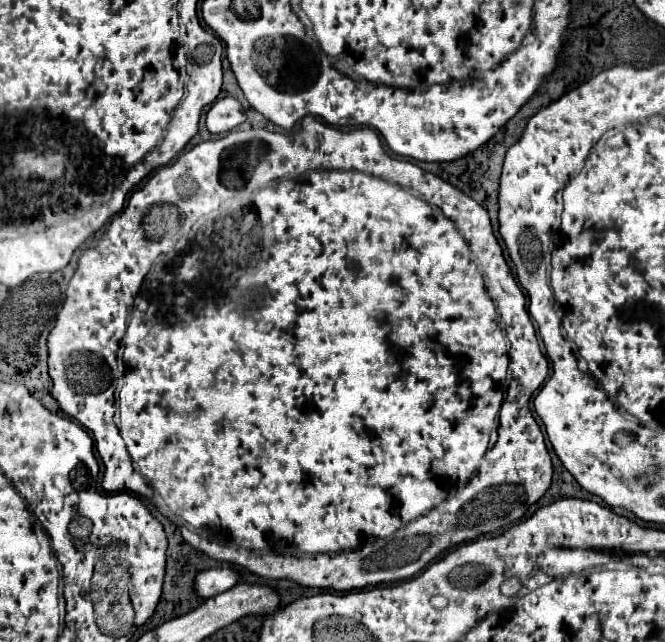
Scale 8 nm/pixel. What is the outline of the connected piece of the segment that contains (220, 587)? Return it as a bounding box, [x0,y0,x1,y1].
[193,567,237,599]

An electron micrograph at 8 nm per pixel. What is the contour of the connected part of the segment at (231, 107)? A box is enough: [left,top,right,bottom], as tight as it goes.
[207,97,245,133]

